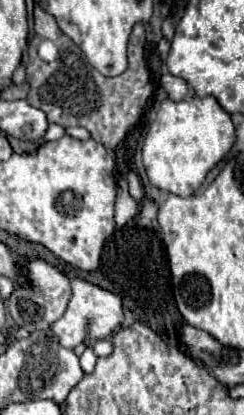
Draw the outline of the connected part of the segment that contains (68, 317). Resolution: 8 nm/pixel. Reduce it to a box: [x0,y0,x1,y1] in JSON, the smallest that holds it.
[50,278,124,350]

